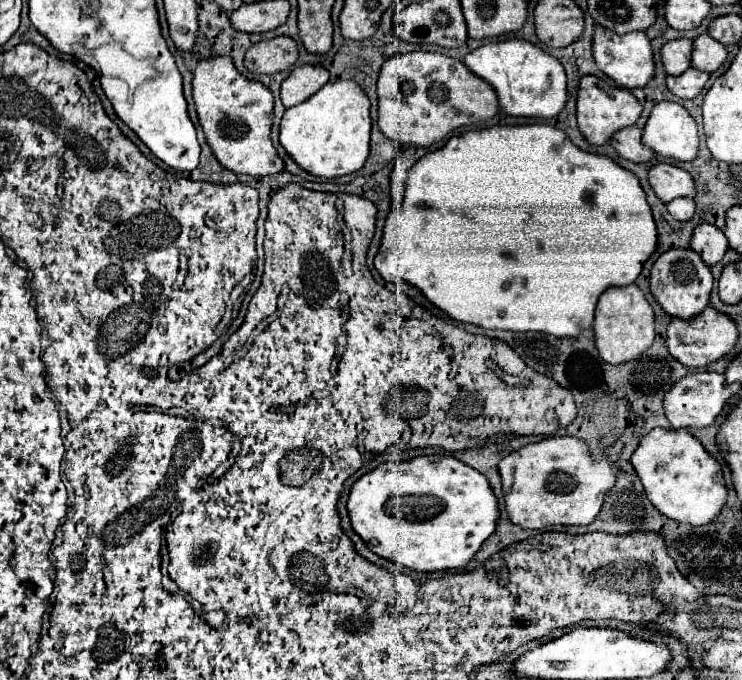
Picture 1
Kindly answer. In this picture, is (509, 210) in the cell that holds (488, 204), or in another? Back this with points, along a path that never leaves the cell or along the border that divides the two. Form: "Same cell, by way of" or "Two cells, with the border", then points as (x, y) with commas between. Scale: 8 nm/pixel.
Same cell, by way of (500, 206), (507, 212)

